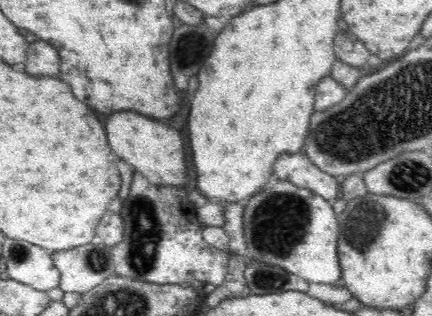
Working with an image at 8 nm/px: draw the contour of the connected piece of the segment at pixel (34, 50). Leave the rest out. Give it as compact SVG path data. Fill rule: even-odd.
M41 39L28 43L28 60L22 68L35 76L59 77L61 59L58 51L46 41Z

